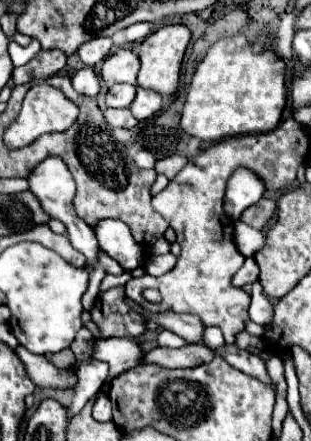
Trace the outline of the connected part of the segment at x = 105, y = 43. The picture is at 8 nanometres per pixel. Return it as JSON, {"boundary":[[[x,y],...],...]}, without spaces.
{"boundary":[[[96,37],[96,39],[90,39],[88,43],[80,45],[76,53],[84,65],[94,67],[96,63],[104,61],[112,53],[112,49],[114,49],[114,43],[110,37]]]}

